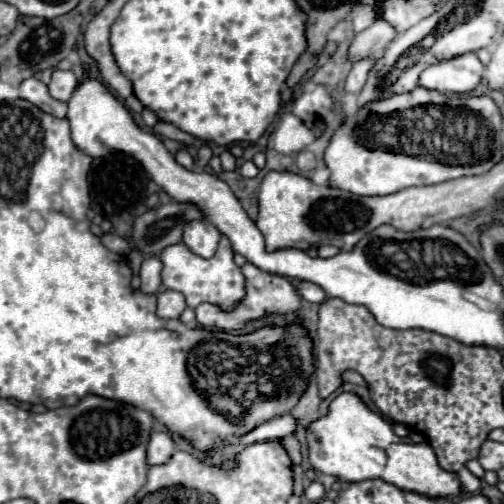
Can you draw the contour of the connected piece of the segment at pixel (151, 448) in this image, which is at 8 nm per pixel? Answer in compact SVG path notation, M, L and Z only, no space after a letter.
M152 432L150 444L148 444L148 466L166 464L174 454L174 440L168 432Z

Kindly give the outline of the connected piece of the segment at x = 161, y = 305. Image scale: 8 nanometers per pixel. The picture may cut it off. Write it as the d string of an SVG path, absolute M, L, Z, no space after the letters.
M166 290L158 294L158 316L160 318L180 318L184 308L186 308L186 302L180 292Z

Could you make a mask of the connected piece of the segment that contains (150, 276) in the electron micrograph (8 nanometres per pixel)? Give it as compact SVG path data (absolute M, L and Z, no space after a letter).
M152 256L152 258L142 262L142 268L140 268L140 280L142 280L140 290L142 292L146 292L146 294L158 292L158 286L162 284L160 270L162 270L162 266L160 266L160 258L158 256Z

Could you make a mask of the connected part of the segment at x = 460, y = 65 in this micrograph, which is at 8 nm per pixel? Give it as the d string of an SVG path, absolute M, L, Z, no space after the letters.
M474 54L440 60L420 74L420 84L428 90L446 94L464 94L476 88L484 76L484 66Z

